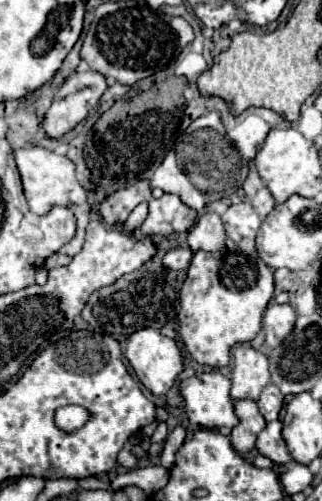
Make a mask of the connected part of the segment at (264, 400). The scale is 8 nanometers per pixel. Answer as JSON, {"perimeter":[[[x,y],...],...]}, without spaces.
{"perimeter":[[[269,383],[261,391],[261,397],[259,397],[257,405],[259,405],[259,411],[265,417],[265,421],[275,421],[279,417],[281,407],[283,407],[283,395],[281,395],[281,391],[275,385]]]}

